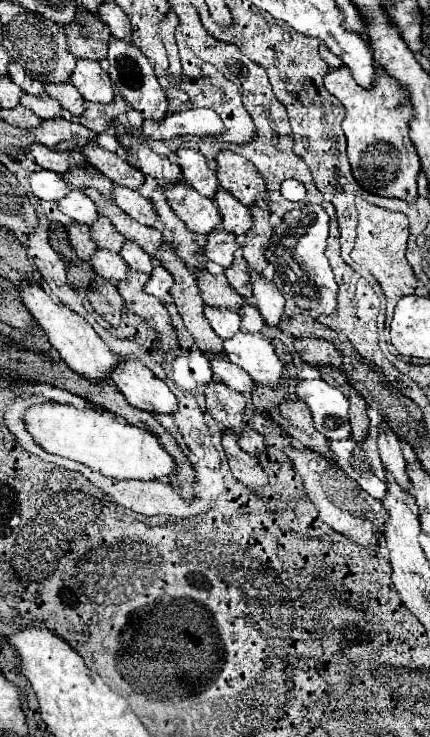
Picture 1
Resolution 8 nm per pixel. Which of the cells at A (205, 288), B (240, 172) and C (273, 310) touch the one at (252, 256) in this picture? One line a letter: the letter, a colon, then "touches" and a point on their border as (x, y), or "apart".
A: apart
B: touches (257, 202)
C: touches (256, 270)

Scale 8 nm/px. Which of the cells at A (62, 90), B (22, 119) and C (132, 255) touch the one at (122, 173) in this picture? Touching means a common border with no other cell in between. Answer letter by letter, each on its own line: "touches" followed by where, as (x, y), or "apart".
A: apart
B: apart
C: apart

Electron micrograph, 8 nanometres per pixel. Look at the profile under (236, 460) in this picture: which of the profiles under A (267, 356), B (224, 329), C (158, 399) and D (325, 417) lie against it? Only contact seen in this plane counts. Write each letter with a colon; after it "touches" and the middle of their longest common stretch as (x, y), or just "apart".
A: apart
B: apart
C: apart
D: apart

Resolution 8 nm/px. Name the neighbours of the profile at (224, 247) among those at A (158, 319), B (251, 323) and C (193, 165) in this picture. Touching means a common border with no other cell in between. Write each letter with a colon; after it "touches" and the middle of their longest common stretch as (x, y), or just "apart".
A: apart
B: apart
C: apart

